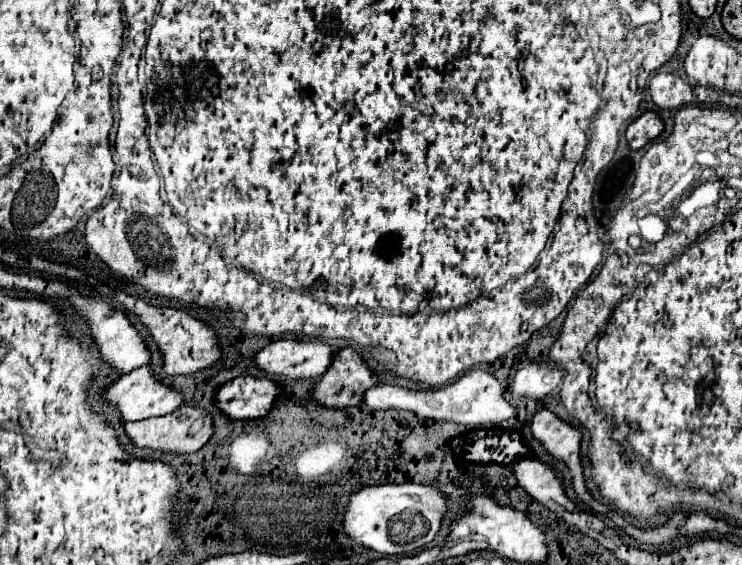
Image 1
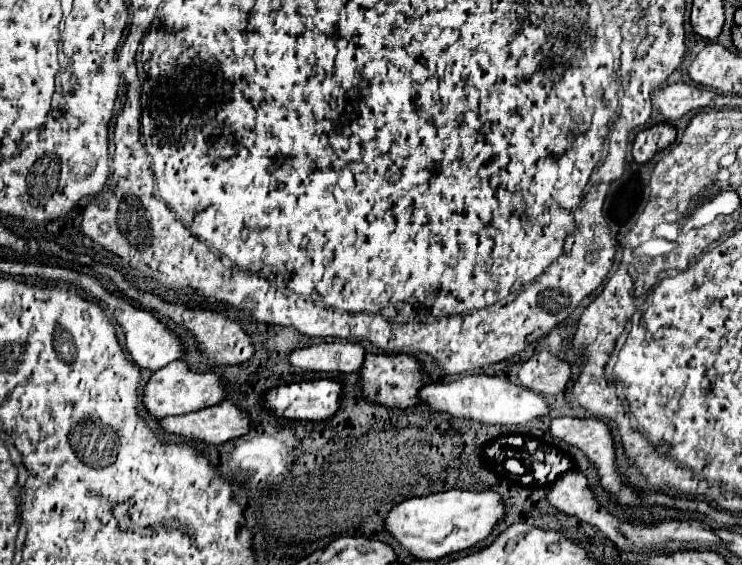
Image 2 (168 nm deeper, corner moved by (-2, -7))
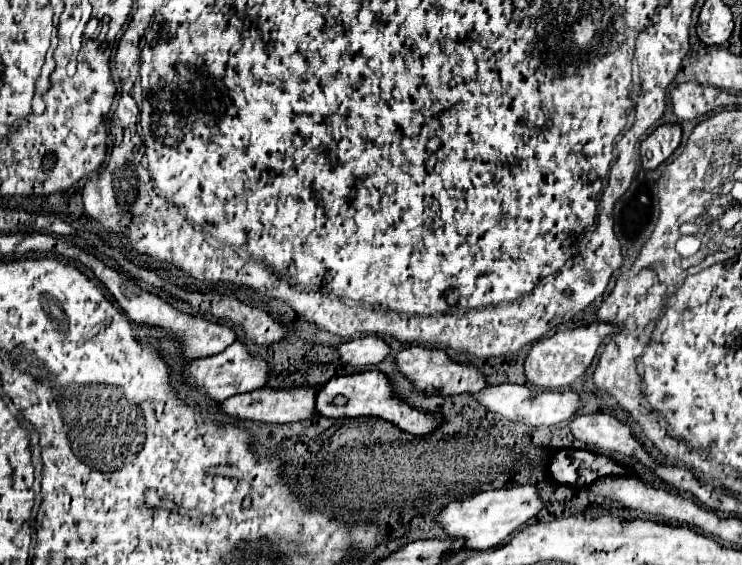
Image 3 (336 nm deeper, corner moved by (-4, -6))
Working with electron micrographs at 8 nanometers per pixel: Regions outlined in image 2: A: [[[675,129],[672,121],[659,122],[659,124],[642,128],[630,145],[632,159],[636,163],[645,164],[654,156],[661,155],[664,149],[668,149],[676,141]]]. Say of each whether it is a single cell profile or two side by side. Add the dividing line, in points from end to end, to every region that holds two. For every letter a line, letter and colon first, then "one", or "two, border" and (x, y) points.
A: one

